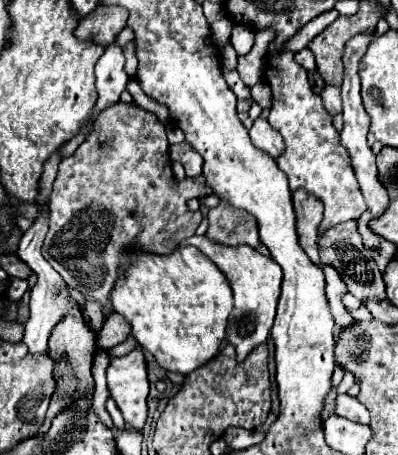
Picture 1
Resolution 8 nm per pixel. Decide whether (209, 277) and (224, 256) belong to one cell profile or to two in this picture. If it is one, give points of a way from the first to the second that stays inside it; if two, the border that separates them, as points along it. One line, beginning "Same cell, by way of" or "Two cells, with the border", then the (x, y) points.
Two cells, with the border (179, 246), (191, 246), (198, 248), (210, 261), (212, 261), (212, 263), (215, 265), (215, 268), (220, 269), (220, 271), (224, 273), (229, 283)

